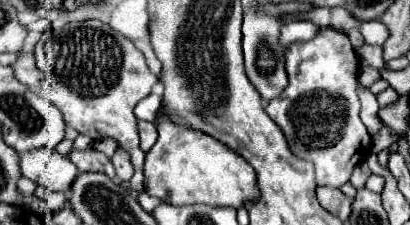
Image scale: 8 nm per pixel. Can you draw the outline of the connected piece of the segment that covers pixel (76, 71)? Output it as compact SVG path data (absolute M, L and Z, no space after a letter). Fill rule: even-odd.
M83 20L83 22L71 22L63 26L61 30L47 30L41 40L35 46L35 58L37 66L47 74L47 80L43 82L39 94L47 100L51 100L65 118L65 124L75 128L79 134L91 136L93 140L99 138L113 138L119 142L123 150L129 152L131 162L135 166L135 174L131 178L131 190L143 192L143 160L145 152L139 148L139 134L137 134L137 118L133 114L133 108L151 94L151 88L159 82L155 74L145 64L143 54L133 46L131 40L127 40L123 34L115 32L111 26L103 24L101 20Z

